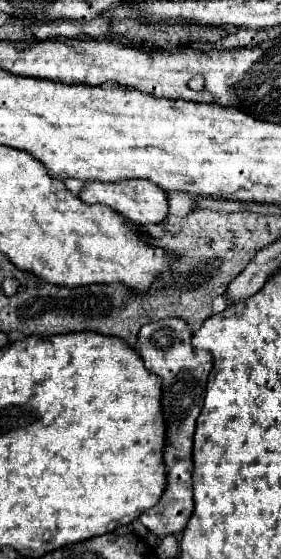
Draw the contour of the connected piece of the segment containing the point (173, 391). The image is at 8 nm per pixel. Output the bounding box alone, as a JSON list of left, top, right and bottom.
[137,319,211,537]

